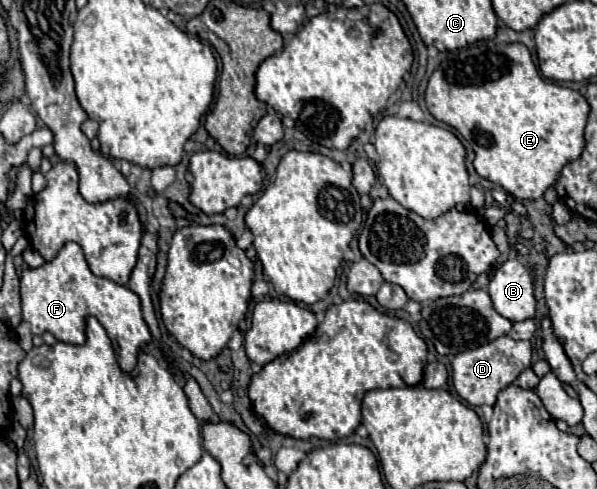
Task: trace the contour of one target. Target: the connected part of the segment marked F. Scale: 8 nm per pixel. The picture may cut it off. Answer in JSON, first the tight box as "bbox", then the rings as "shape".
{"bbox":[16,243,152,373],"shape":[[[66,243],[50,263],[38,269],[26,269],[20,277],[20,293],[22,323],[16,327],[16,337],[24,351],[32,349],[32,335],[42,335],[46,331],[62,343],[82,345],[84,341],[70,339],[86,339],[86,319],[96,317],[112,339],[120,369],[124,373],[130,373],[136,367],[138,355],[152,341],[152,335],[140,311],[138,295],[134,295],[134,291],[130,291],[128,287],[96,277],[90,271],[80,245],[76,243]]]}

